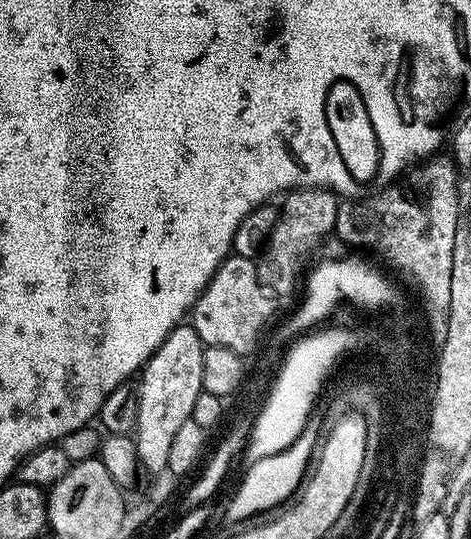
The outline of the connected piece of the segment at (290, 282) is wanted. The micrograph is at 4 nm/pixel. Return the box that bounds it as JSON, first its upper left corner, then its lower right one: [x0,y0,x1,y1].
[256,189,339,298]

